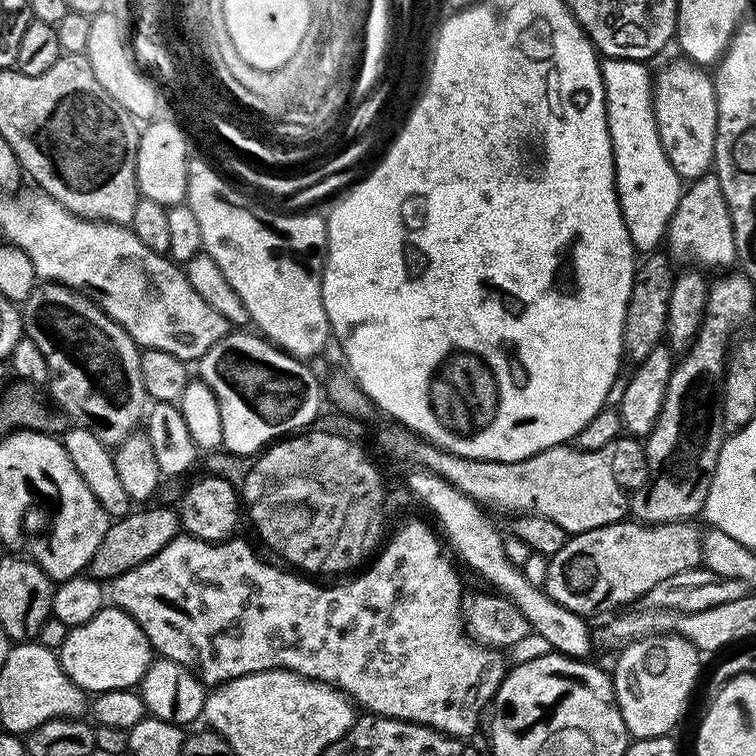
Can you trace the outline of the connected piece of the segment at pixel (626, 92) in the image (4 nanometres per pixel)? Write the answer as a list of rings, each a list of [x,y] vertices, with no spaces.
[[[607,58],[600,66],[618,202],[622,206],[626,230],[630,230],[630,242],[644,254],[661,247],[682,191],[681,178],[674,166],[670,166],[666,150],[662,150],[652,105],[654,72],[648,67],[645,61],[626,58]]]

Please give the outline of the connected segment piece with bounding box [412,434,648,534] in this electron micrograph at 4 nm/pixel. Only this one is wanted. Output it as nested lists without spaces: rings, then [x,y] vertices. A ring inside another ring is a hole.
[[[627,434],[602,446],[602,450],[582,450],[559,444],[513,464],[462,458],[429,444],[423,438],[415,442],[412,456],[420,463],[417,465],[437,472],[477,504],[489,509],[501,508],[511,514],[545,516],[566,534],[594,530],[625,519],[630,512],[630,490],[643,488],[648,483],[644,444]]]

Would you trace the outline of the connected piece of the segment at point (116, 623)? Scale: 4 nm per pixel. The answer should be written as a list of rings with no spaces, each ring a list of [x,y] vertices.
[[[106,606],[94,614],[90,622],[69,628],[66,642],[62,642],[58,655],[64,673],[88,694],[136,688],[154,659],[150,642],[146,634],[142,634],[138,622],[115,606]]]

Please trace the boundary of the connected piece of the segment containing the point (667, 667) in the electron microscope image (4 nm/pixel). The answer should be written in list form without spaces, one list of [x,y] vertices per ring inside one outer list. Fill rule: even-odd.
[[[671,634],[643,636],[623,645],[619,652],[616,672],[611,673],[612,690],[629,737],[649,740],[669,735],[688,708],[692,687],[700,676],[702,654],[686,638]]]

